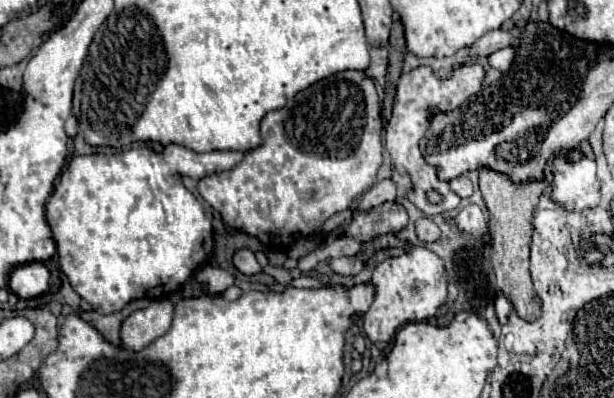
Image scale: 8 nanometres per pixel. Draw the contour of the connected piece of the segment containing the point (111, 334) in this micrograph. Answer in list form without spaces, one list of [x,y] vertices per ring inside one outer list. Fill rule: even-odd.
[[[135,299],[135,301],[131,301],[125,309],[117,311],[117,313],[111,313],[111,315],[101,315],[101,313],[97,313],[97,311],[85,311],[85,313],[81,313],[79,317],[83,317],[83,321],[91,323],[91,325],[103,335],[105,341],[111,341],[113,345],[119,345],[119,343],[121,343],[121,341],[119,341],[119,331],[121,331],[123,319],[129,317],[129,315],[131,315],[133,311],[137,311],[137,309],[145,309],[147,305],[149,305],[147,299]]]

